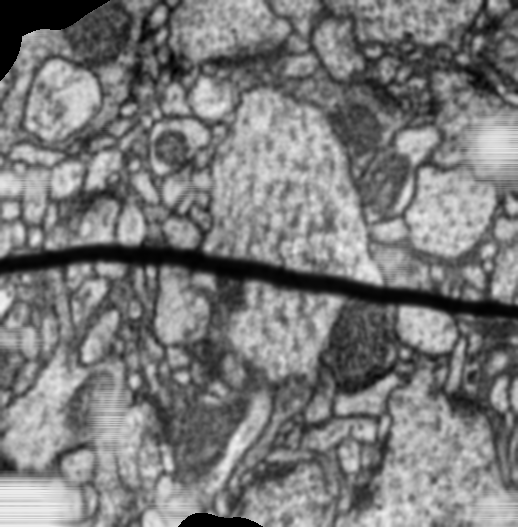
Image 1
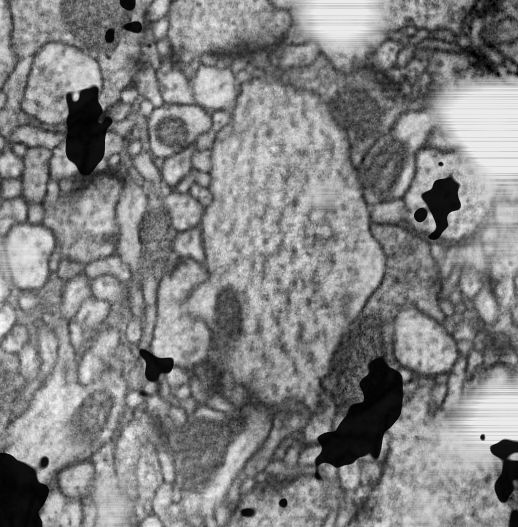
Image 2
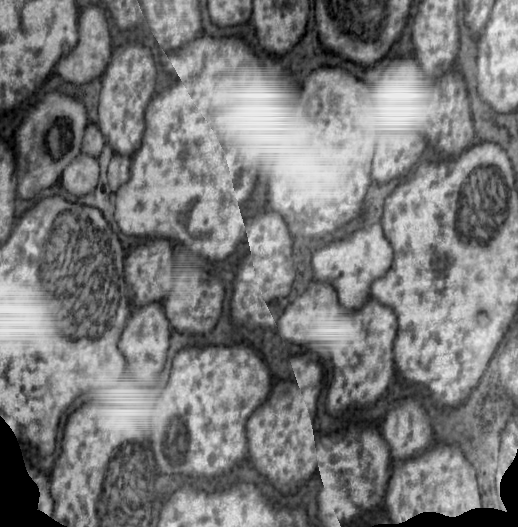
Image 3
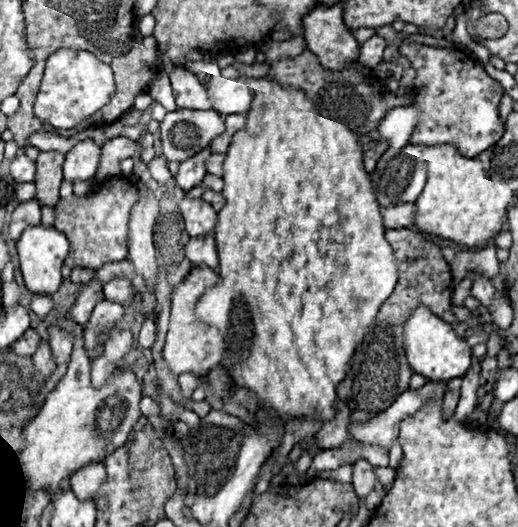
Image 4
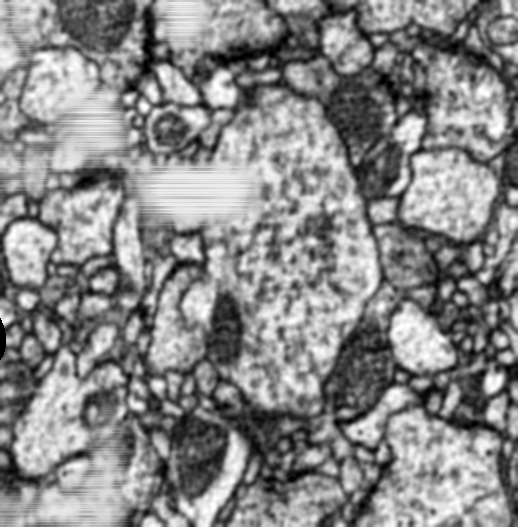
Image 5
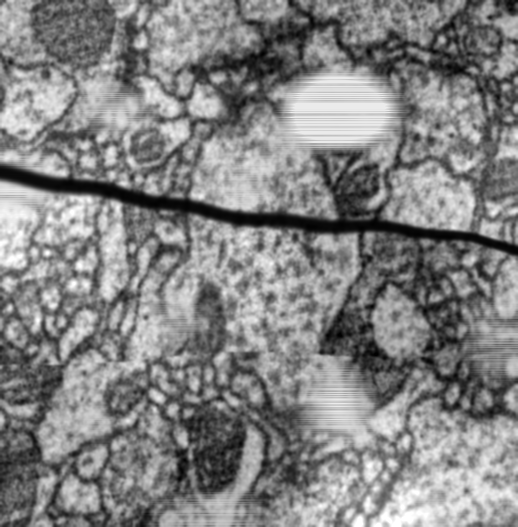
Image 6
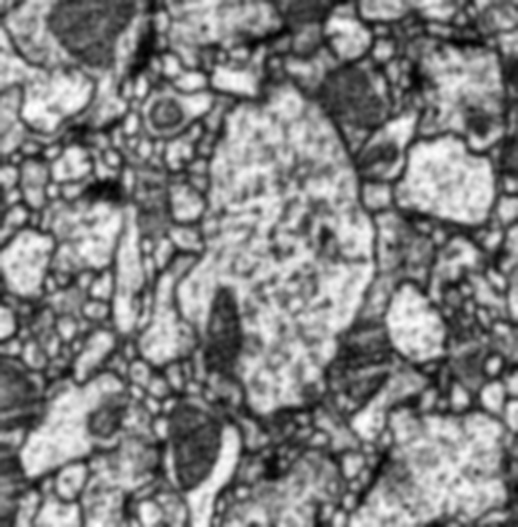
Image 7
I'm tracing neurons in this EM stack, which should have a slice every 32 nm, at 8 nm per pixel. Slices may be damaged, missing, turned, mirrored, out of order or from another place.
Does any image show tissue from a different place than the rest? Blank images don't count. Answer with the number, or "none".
3

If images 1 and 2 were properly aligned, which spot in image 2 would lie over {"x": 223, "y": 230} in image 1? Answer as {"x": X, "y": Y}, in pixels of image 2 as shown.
{"x": 224, "y": 206}

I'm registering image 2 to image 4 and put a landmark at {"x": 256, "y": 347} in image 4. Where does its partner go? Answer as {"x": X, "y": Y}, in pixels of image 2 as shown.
{"x": 243, "y": 342}

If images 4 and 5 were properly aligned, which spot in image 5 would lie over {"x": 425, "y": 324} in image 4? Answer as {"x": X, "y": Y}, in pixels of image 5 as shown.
{"x": 412, "y": 319}

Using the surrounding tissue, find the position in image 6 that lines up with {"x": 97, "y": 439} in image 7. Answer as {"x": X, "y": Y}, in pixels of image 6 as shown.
{"x": 117, "y": 416}

